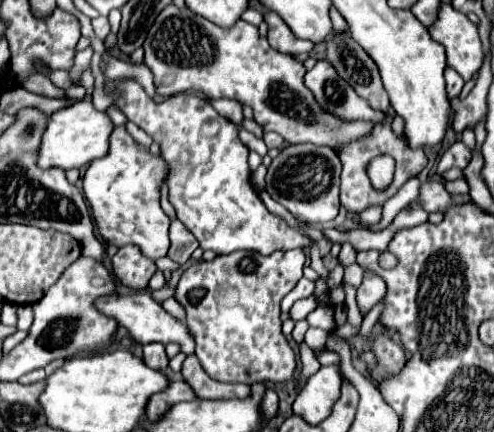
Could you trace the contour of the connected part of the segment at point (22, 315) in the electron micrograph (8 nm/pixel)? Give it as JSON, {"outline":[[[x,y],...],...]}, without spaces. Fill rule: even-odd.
{"outline":[[[19,305],[17,307],[17,329],[23,329],[23,331],[29,331],[33,323],[33,311],[29,305]]]}

